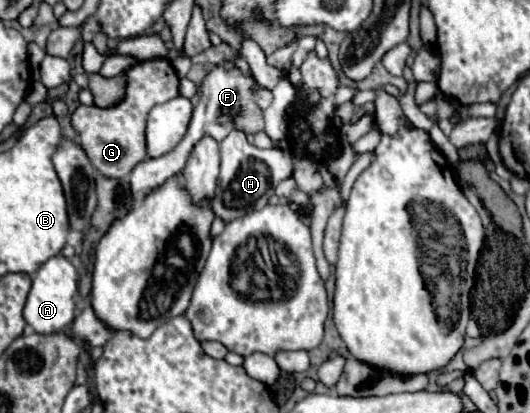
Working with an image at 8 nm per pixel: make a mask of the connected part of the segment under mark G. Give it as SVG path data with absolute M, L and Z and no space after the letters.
M165 58L139 62L137 66L127 70L127 96L121 104L111 108L97 106L79 106L73 114L73 128L79 132L79 142L87 152L91 164L109 178L123 180L129 172L145 160L145 120L149 110L159 104L175 98L179 94L179 78L173 64Z

